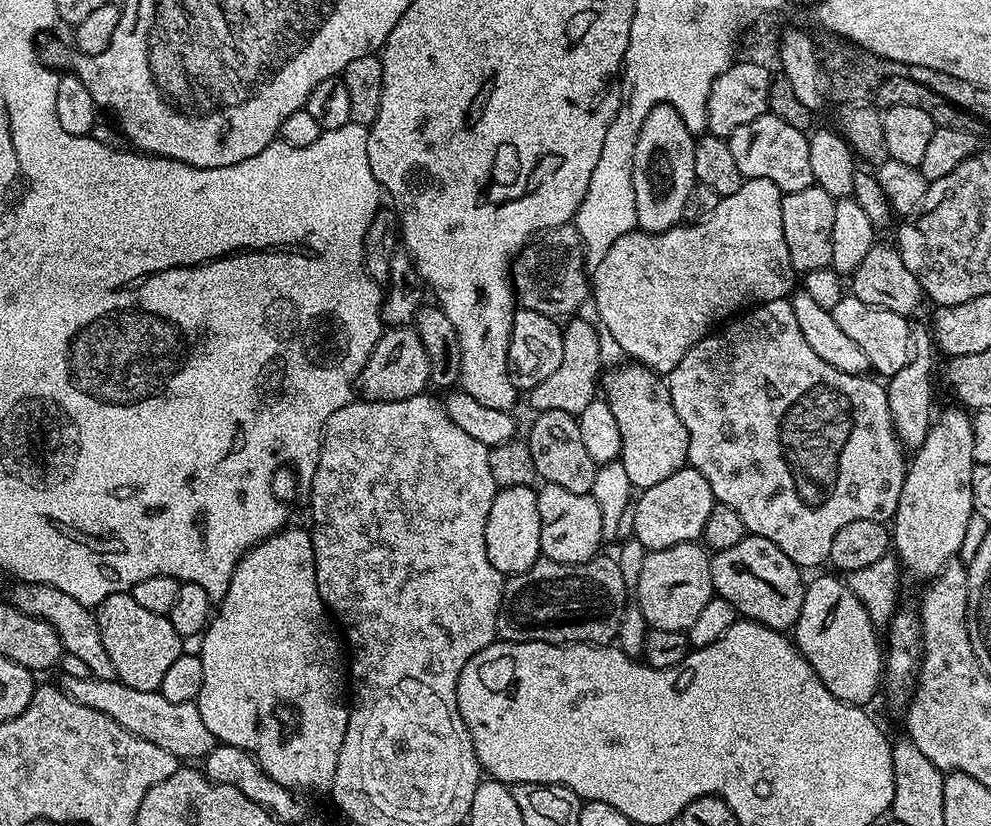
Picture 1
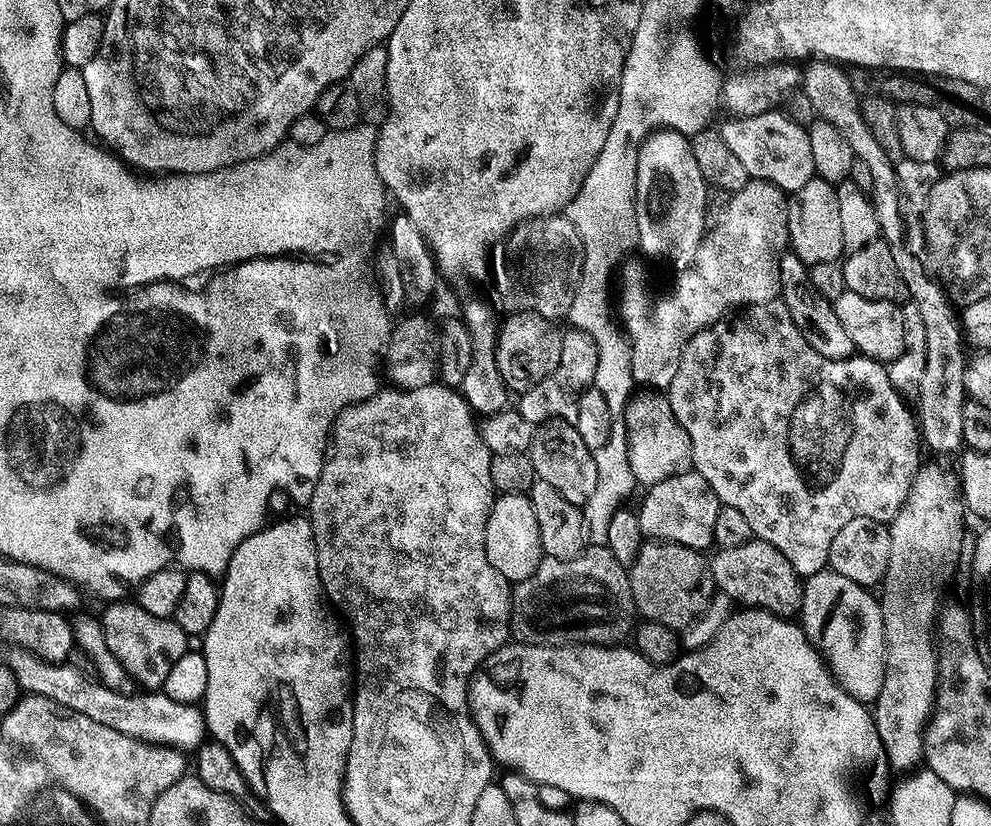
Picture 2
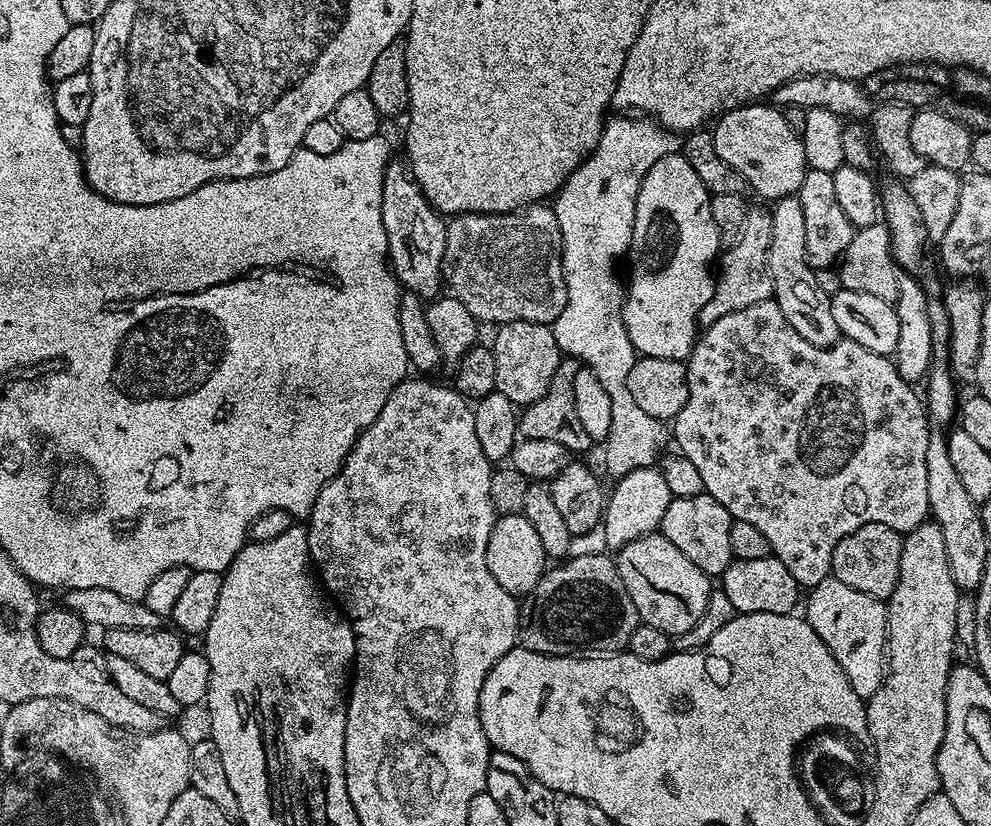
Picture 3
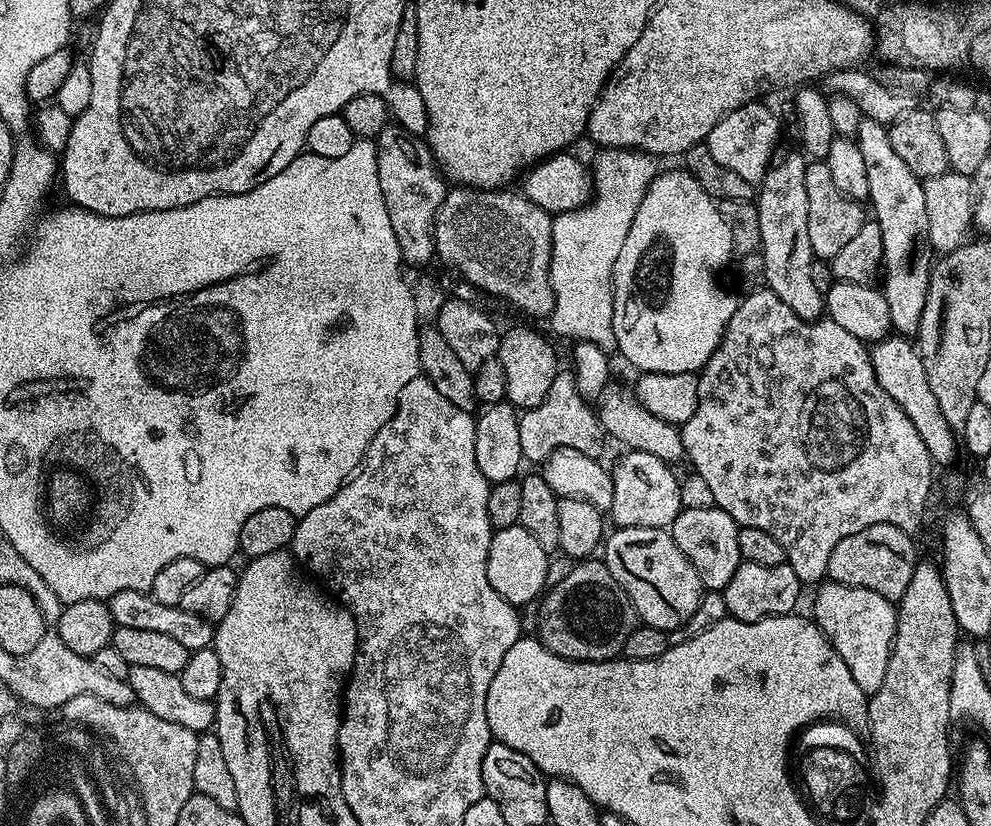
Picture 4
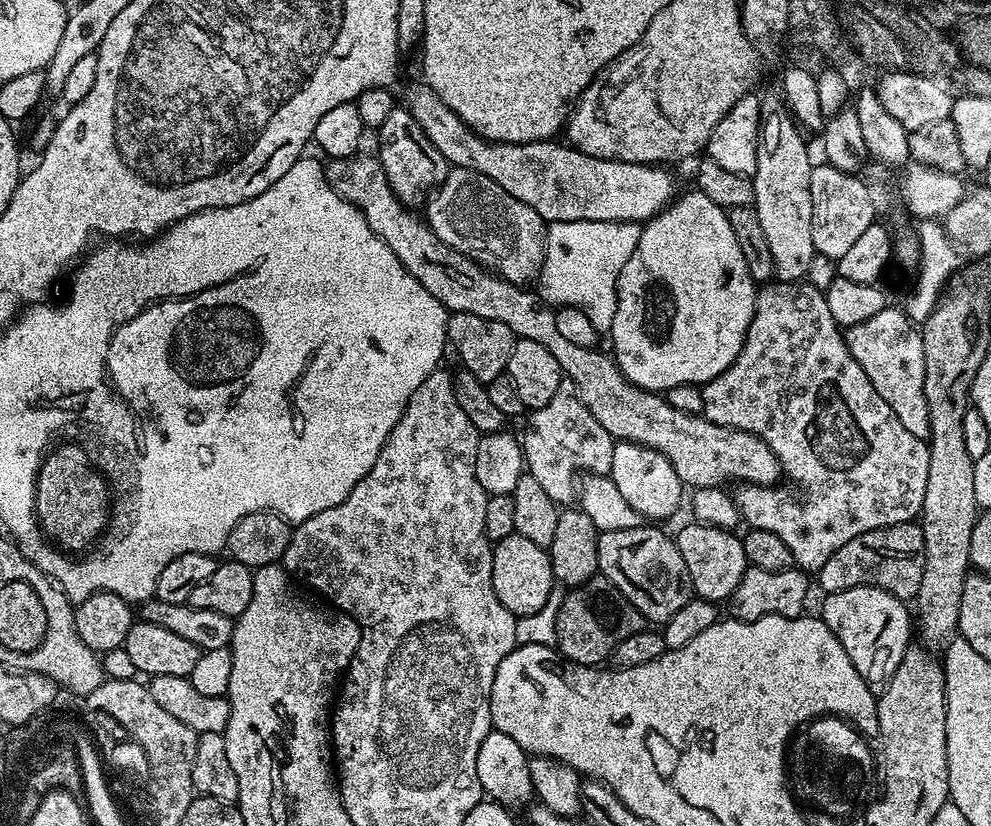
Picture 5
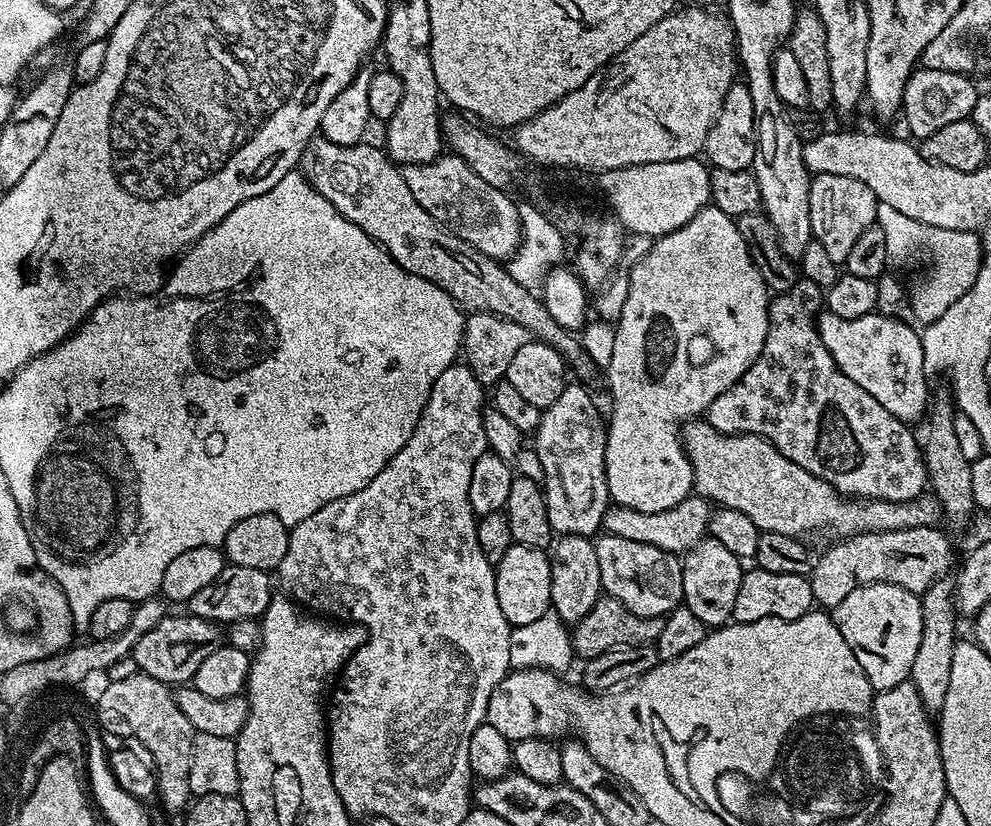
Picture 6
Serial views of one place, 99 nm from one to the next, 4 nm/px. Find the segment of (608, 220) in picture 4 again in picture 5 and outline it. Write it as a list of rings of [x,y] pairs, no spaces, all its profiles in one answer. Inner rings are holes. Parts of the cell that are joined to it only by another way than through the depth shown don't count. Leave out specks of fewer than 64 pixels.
[[[554,222],[546,228],[546,247],[544,265],[538,277],[538,295],[547,304],[581,308],[596,327],[597,333],[611,333],[616,309],[616,283],[622,266],[634,254],[638,246],[641,225],[636,222],[619,224],[618,222]]]

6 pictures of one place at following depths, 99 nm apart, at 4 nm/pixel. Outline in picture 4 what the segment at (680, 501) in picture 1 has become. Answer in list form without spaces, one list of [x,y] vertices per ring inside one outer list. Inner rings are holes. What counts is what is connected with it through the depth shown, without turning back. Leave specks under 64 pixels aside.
[[[715,506],[702,510],[681,508],[680,513],[674,518],[670,529],[674,542],[682,554],[698,570],[701,585],[708,590],[722,590],[734,578],[734,570],[741,564],[740,551],[738,550],[738,534],[740,525],[726,514],[726,510]]]

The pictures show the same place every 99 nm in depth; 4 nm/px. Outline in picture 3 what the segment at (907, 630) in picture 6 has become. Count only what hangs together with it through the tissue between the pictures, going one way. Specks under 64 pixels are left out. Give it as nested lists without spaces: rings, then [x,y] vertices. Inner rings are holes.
[[[831,578],[807,593],[808,625],[826,642],[830,654],[842,666],[854,694],[867,698],[877,692],[886,671],[886,641],[888,639],[888,614],[885,605],[862,590],[853,590],[846,582]]]

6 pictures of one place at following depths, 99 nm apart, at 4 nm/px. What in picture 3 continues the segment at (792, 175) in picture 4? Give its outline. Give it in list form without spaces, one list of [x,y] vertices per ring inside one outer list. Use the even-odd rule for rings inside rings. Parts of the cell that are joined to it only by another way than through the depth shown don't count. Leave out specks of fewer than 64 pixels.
[[[799,195],[784,196],[770,208],[772,237],[768,247],[768,273],[772,275],[772,294],[776,304],[786,314],[786,322],[819,348],[828,348],[841,339],[838,322],[834,322],[832,297],[818,286],[815,271],[806,258],[806,225],[802,219],[802,202]]]

